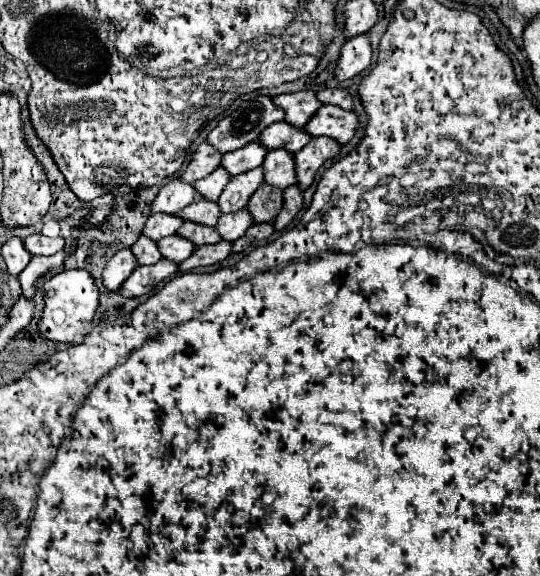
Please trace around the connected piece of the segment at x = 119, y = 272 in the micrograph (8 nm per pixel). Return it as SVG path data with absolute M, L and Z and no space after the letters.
M129 247L117 251L109 259L109 263L107 263L105 271L103 271L103 283L105 283L105 287L111 289L111 291L119 289L135 267L137 267L137 257L133 255L133 251Z

